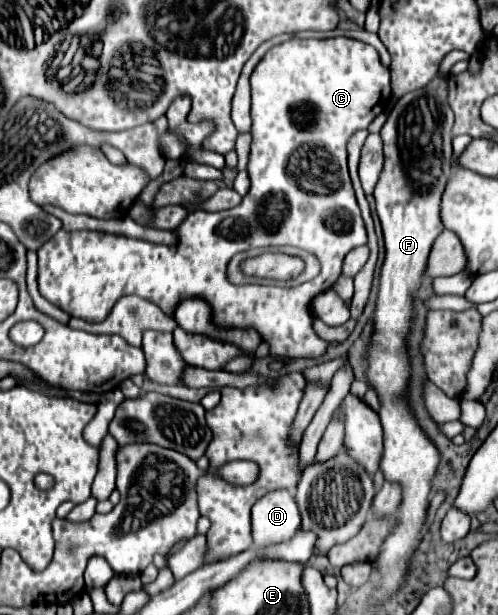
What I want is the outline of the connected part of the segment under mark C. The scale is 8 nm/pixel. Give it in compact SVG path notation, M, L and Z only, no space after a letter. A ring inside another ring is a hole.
M342 36L326 40L292 38L266 52L266 56L250 76L250 86L252 150L248 160L248 174L252 186L242 198L240 206L224 212L190 212L184 224L178 226L176 248L90 230L58 230L56 236L38 250L38 284L40 294L46 300L56 304L70 316L98 322L108 316L114 302L124 294L138 294L160 306L170 316L180 300L200 296L210 302L216 324L256 328L262 334L262 340L270 344L270 354L284 358L318 358L324 354L328 344L314 336L313 318L309 311L310 300L334 284L334 280L342 272L346 254L352 248L366 244L366 228L346 166L346 142L354 132L366 130L370 122L384 110L384 104L390 98L390 72L380 62L378 52L364 42ZM266 246L302 248L318 258L322 270L312 282L304 282L294 288L232 284L228 280L228 262L232 260L232 256L250 248Z

